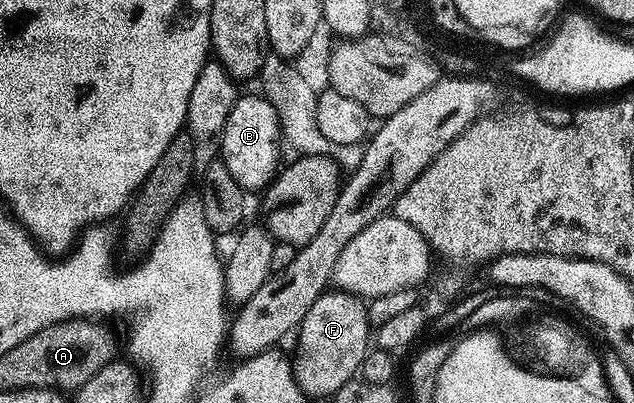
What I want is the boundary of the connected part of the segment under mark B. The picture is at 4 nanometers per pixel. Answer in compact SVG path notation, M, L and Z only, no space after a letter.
M249 93L245 97L244 94L238 96L235 107L231 107L231 115L227 115L227 123L219 138L219 157L225 162L227 171L231 171L231 175L235 175L235 183L239 183L246 191L253 191L253 189L261 191L279 172L277 160L281 157L281 149L277 144L282 144L282 141L283 123L279 118L278 106L268 96L256 97L255 94Z

